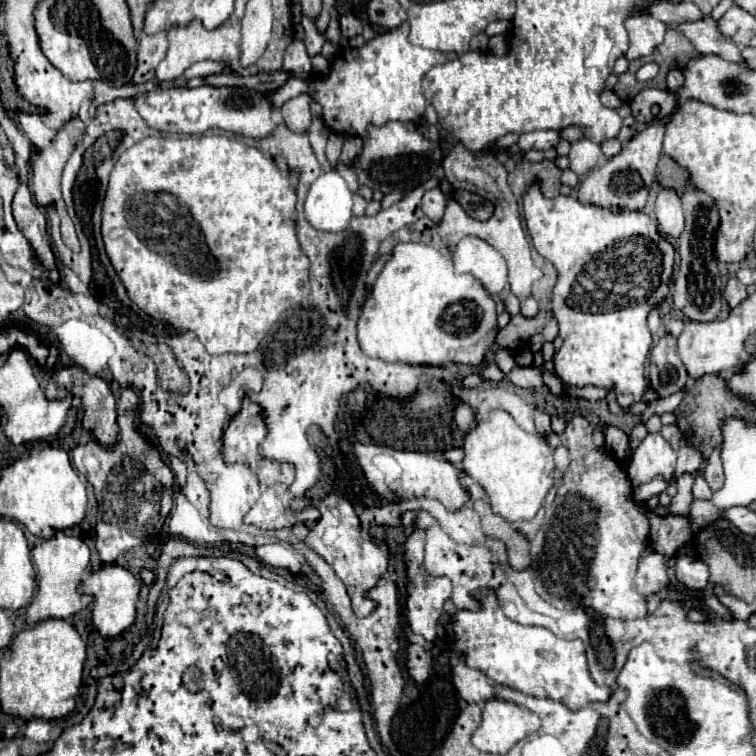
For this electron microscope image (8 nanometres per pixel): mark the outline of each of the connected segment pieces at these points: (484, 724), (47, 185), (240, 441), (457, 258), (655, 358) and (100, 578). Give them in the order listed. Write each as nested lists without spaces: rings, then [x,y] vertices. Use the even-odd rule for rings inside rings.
[[[491,699],[483,705],[483,719],[471,737],[471,743],[485,753],[507,753],[515,743],[541,727],[541,719],[525,707],[511,701]]]
[[[77,117],[69,119],[69,121],[61,127],[57,139],[53,139],[47,147],[43,147],[43,149],[37,153],[37,157],[35,157],[35,161],[33,161],[33,181],[31,181],[33,197],[35,197],[37,205],[41,205],[41,207],[45,207],[45,205],[55,205],[55,209],[59,211],[63,243],[65,243],[69,249],[73,249],[73,251],[79,251],[79,241],[77,241],[77,233],[75,233],[75,229],[73,229],[73,221],[69,219],[69,215],[67,215],[67,211],[65,211],[65,203],[63,203],[63,199],[61,199],[61,171],[63,171],[63,165],[67,163],[69,155],[73,153],[73,149],[75,149],[75,145],[77,145],[77,139],[81,139],[83,129],[85,129],[85,125],[83,125]]]
[[[249,397],[243,399],[241,411],[231,419],[223,435],[223,457],[225,463],[245,463],[257,467],[257,447],[265,439],[267,427],[261,417],[259,405],[253,405]]]
[[[463,237],[453,251],[455,273],[469,273],[477,277],[489,295],[499,295],[507,285],[505,259],[487,241],[477,237]]]
[[[665,335],[659,343],[651,349],[651,387],[659,397],[667,397],[687,385],[687,371],[677,357],[675,351],[675,337]]]
[[[107,565],[95,571],[85,583],[83,593],[93,595],[93,625],[103,637],[117,637],[135,621],[135,603],[139,597],[139,579],[123,567]]]

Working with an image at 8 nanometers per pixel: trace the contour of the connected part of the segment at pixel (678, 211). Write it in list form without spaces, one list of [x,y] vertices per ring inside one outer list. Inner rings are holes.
[[[661,189],[655,203],[655,215],[659,221],[659,227],[665,235],[677,239],[683,233],[683,209],[681,199],[671,189]]]

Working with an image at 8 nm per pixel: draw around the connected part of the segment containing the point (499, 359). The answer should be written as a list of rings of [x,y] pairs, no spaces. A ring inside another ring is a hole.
[[[495,349],[493,361],[495,361],[495,365],[497,365],[503,373],[509,373],[509,371],[515,367],[515,359],[513,359],[513,355],[511,355],[507,349]]]

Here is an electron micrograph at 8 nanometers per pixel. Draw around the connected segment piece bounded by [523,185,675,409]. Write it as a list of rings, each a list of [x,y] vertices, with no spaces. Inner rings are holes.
[[[533,185],[527,193],[525,193],[525,199],[523,199],[523,215],[525,215],[525,221],[527,221],[527,231],[531,235],[531,241],[533,241],[533,247],[537,249],[539,255],[543,255],[547,261],[551,261],[559,273],[557,277],[557,285],[553,289],[553,313],[555,313],[555,319],[559,321],[559,337],[563,339],[563,347],[555,353],[553,357],[553,363],[555,363],[555,375],[567,385],[567,387],[587,387],[587,385],[595,385],[595,387],[607,387],[607,389],[615,389],[617,391],[617,399],[619,399],[619,405],[623,409],[627,409],[629,405],[637,403],[643,399],[643,393],[645,393],[645,359],[647,359],[647,353],[651,349],[651,331],[647,327],[647,315],[653,307],[657,307],[659,303],[663,303],[663,299],[667,297],[669,293],[669,283],[671,283],[671,273],[673,273],[673,265],[675,265],[675,249],[669,241],[665,241],[659,231],[657,231],[657,221],[653,221],[649,215],[641,213],[641,211],[611,211],[611,209],[603,209],[603,207],[597,207],[597,205],[585,205],[579,201],[579,219],[559,219],[561,217],[561,211],[563,211],[563,201],[561,199],[547,199],[541,195],[539,187]]]

